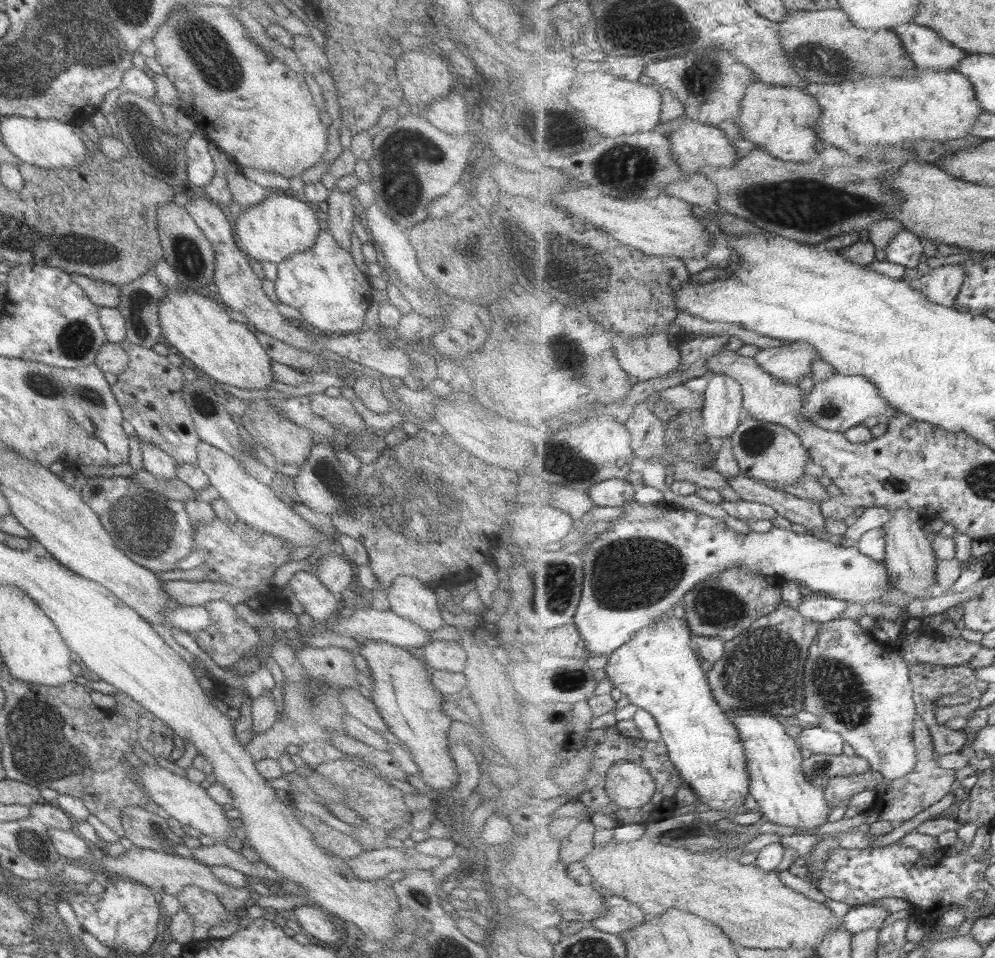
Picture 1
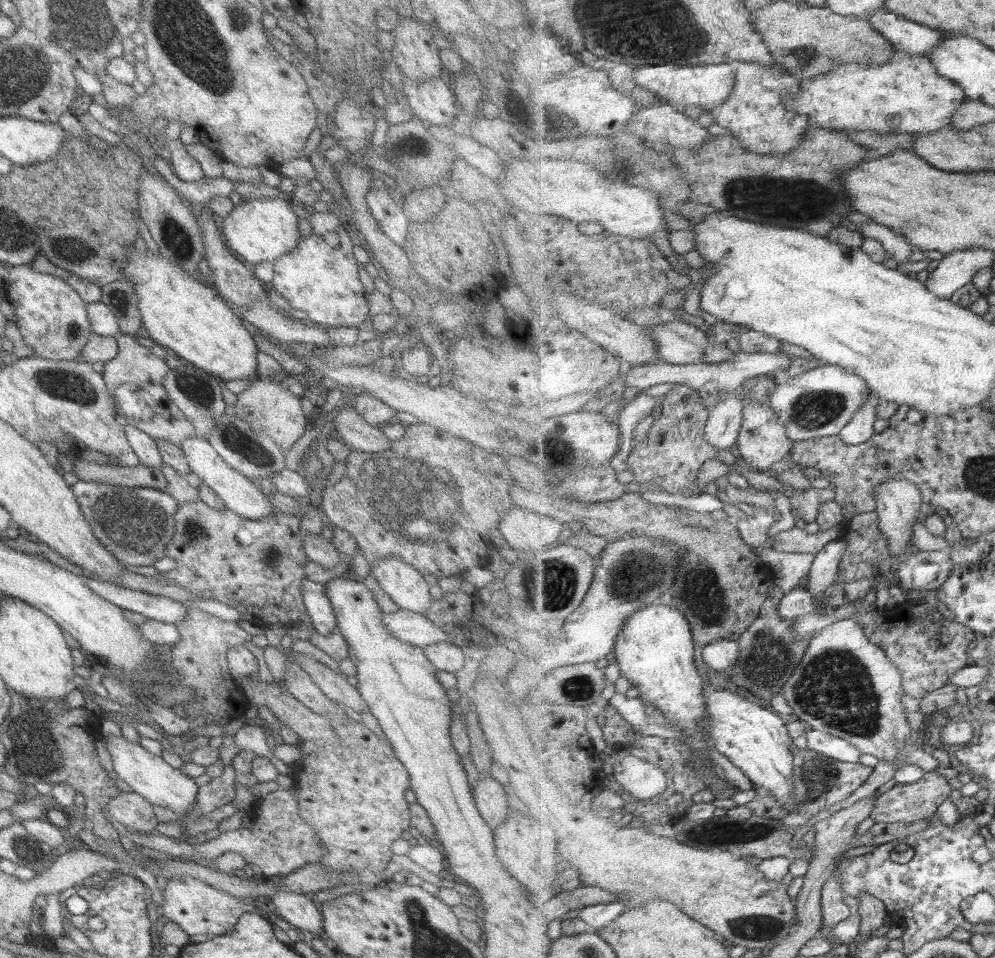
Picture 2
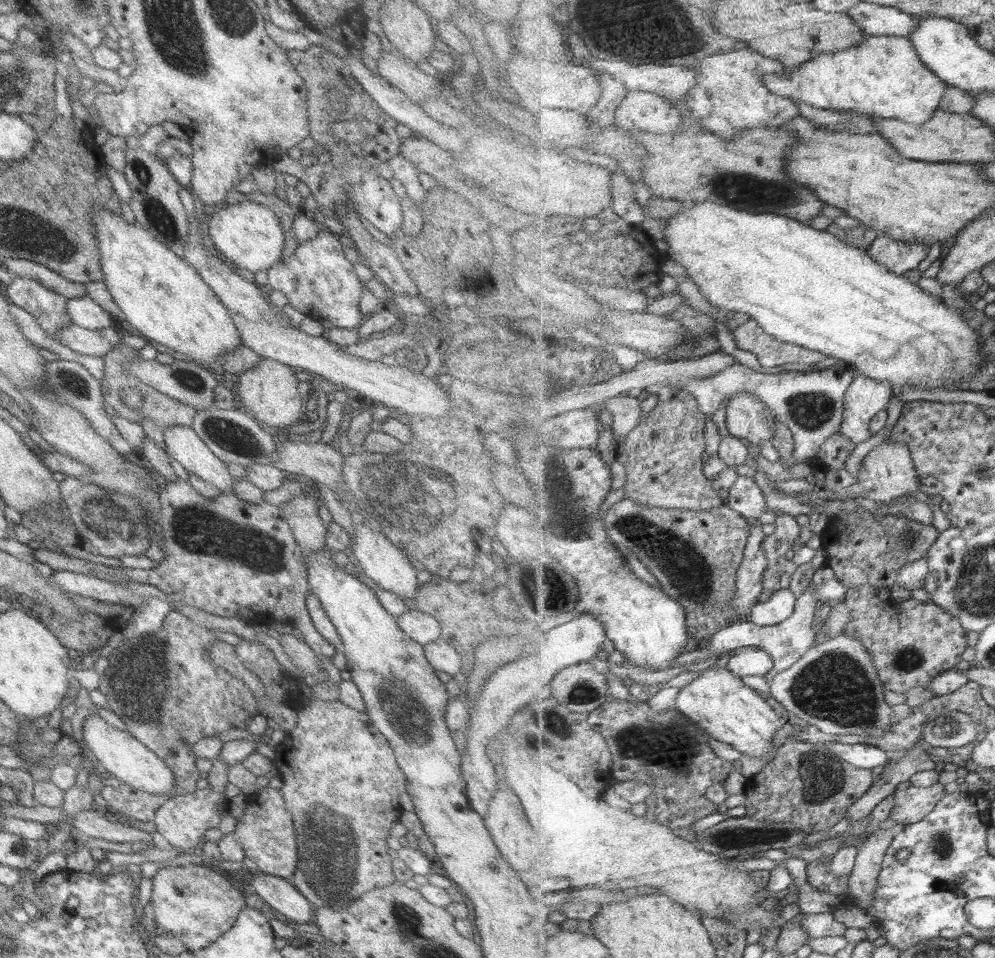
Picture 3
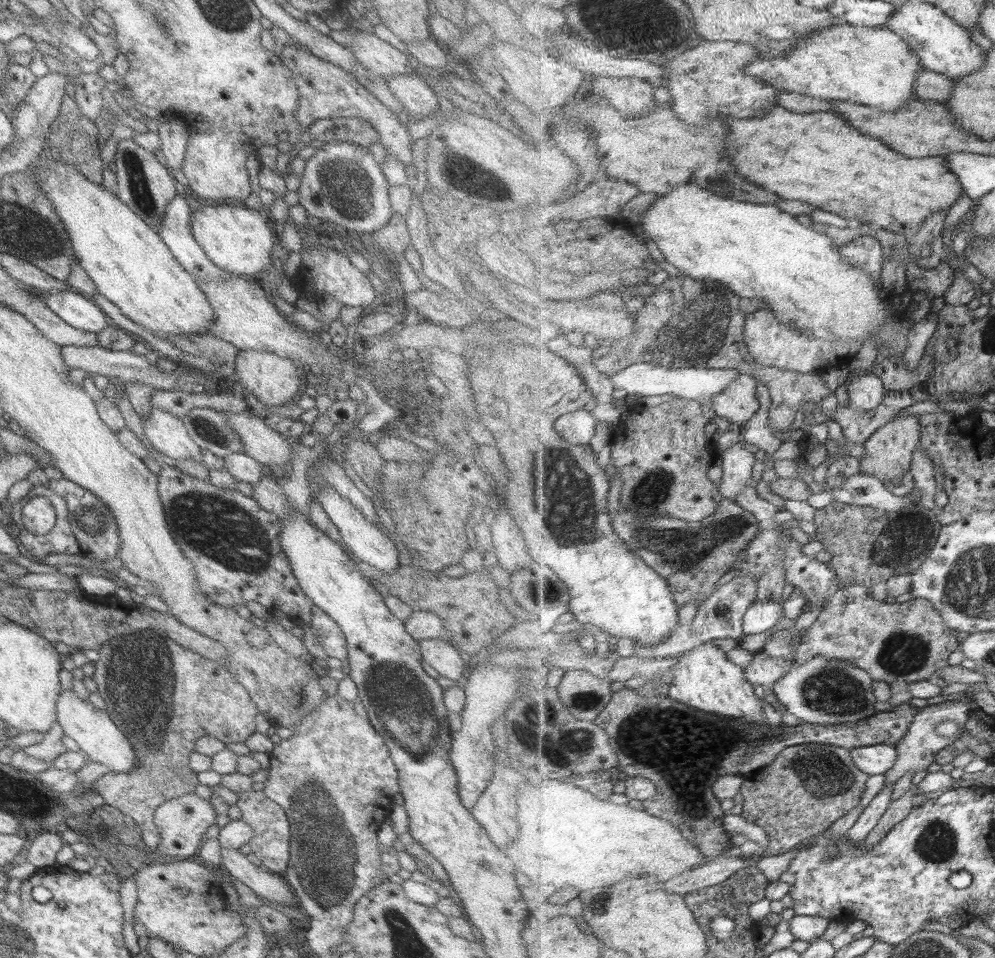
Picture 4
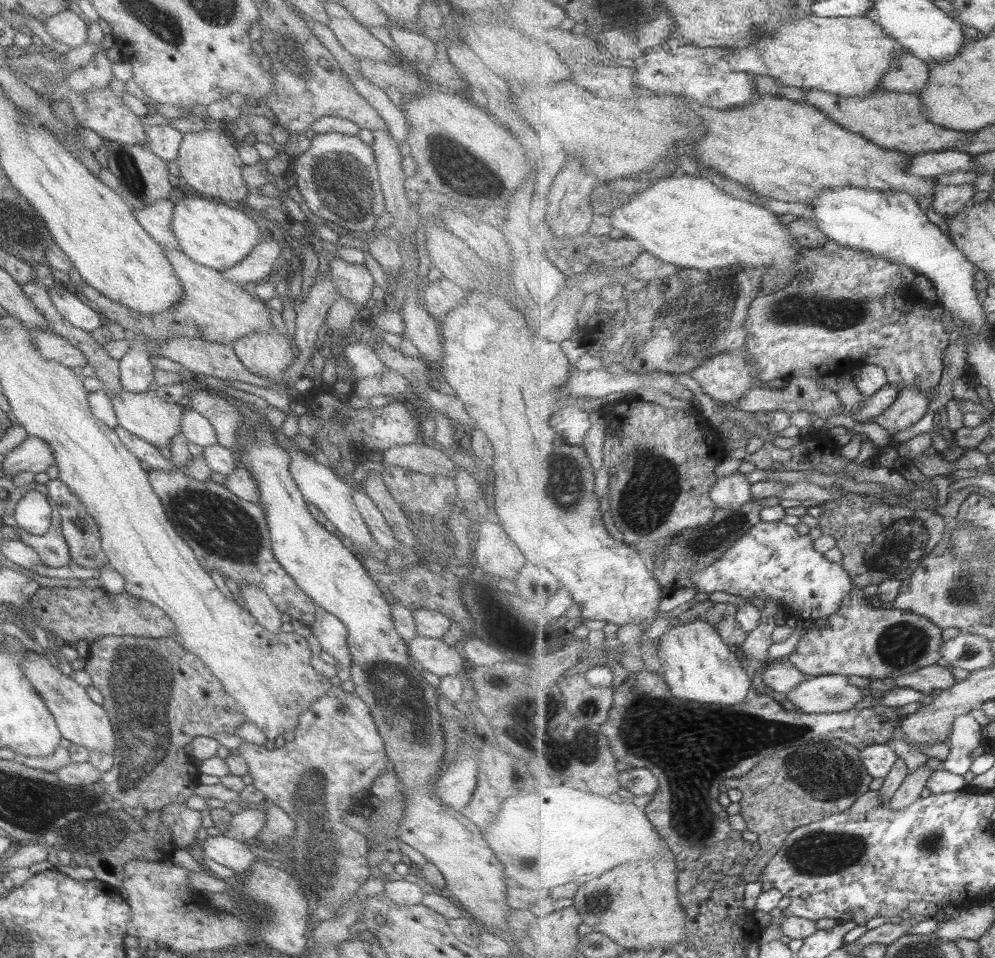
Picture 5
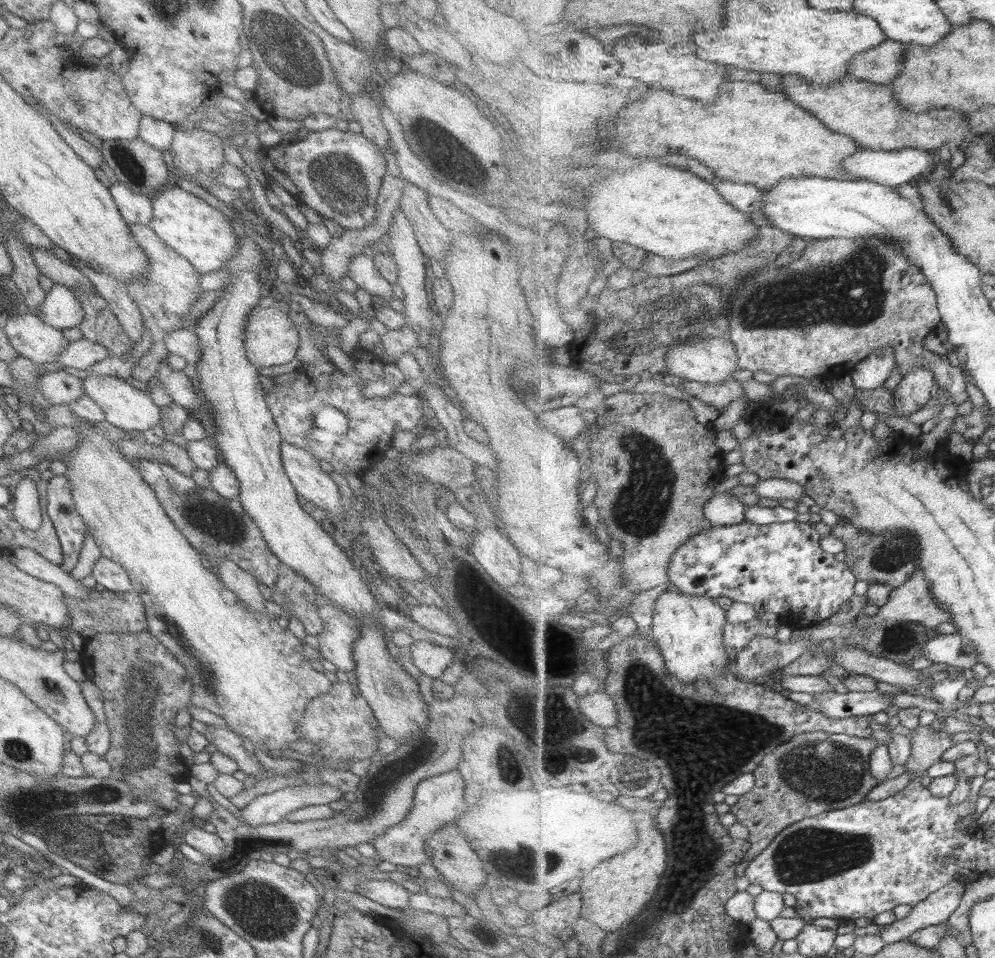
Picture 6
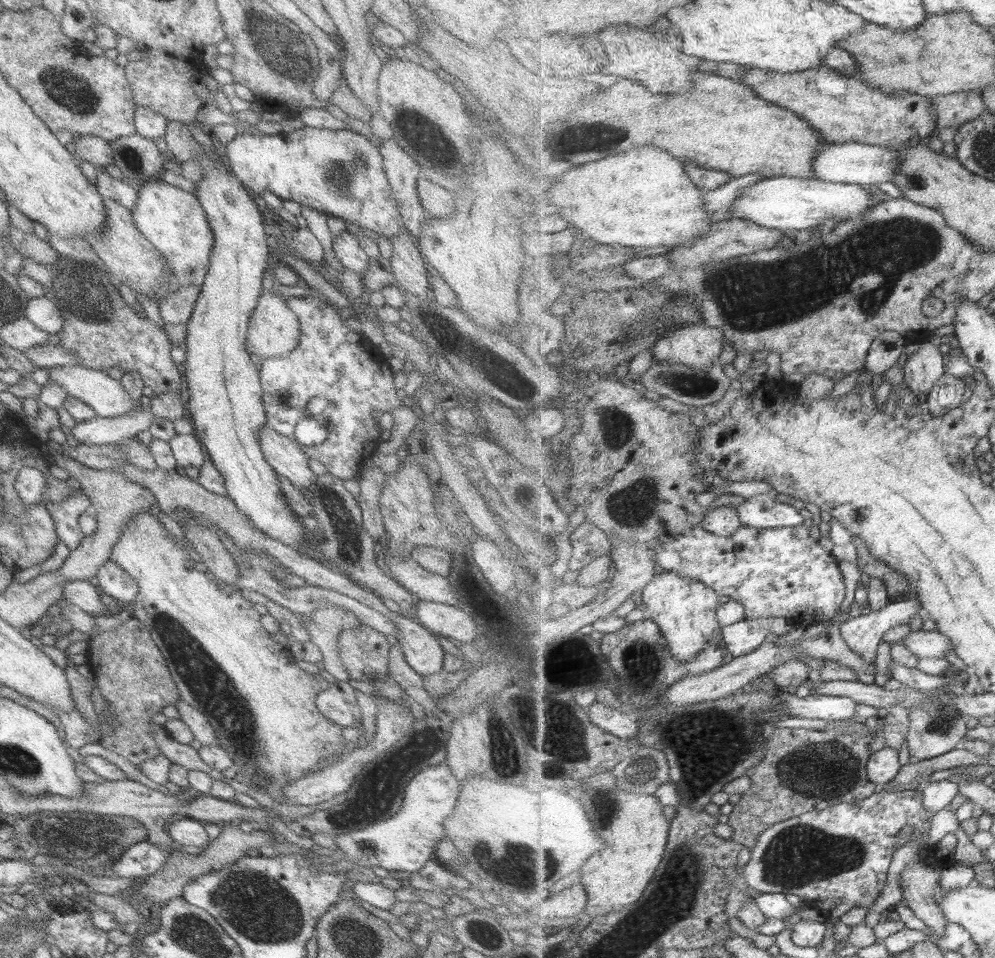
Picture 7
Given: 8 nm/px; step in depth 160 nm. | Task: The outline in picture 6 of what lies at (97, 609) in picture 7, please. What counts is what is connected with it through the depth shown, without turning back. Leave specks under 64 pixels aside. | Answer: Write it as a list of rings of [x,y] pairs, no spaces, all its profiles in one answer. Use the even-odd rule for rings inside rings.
[[[29,548],[12,550],[7,555],[9,563],[13,564],[17,570],[37,580],[54,584],[64,595],[71,598],[83,600],[84,596],[91,591],[91,589],[83,587],[80,580],[71,578],[69,571],[65,572],[60,566],[49,563]]]

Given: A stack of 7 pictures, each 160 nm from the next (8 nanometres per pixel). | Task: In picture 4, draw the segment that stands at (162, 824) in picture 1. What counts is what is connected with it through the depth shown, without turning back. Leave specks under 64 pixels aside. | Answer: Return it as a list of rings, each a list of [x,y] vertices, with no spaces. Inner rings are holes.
[[[137,630],[133,633],[127,633],[126,635],[117,635],[114,638],[108,639],[103,646],[97,650],[98,660],[95,661],[94,673],[92,676],[93,682],[96,683],[97,693],[103,699],[105,705],[105,712],[111,719],[111,722],[127,737],[127,740],[131,743],[132,749],[138,758],[137,765],[133,771],[129,773],[113,773],[108,772],[107,775],[99,777],[95,781],[95,792],[102,798],[102,802],[106,805],[116,808],[121,814],[133,819],[133,822],[140,828],[140,835],[142,838],[142,846],[153,851],[159,842],[159,835],[157,829],[152,822],[152,814],[154,810],[166,800],[170,798],[177,798],[182,794],[193,793],[195,785],[198,783],[196,779],[196,773],[192,772],[188,766],[187,757],[191,752],[194,752],[194,741],[196,738],[203,735],[209,735],[210,737],[220,740],[224,745],[234,742],[242,743],[244,738],[247,738],[250,734],[255,732],[255,714],[258,710],[253,701],[249,698],[246,690],[242,684],[239,684],[230,672],[227,672],[222,665],[216,665],[214,662],[191,652],[178,644],[175,644],[169,637],[165,636],[163,632],[159,630]]]

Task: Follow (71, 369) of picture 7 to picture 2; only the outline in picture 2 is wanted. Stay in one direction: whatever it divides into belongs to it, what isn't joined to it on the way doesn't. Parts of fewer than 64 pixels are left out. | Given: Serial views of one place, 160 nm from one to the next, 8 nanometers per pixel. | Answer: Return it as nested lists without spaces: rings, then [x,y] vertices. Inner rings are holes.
[[[192,436],[182,440],[179,448],[190,472],[193,472],[202,484],[214,492],[224,505],[224,509],[228,509],[247,521],[259,521],[273,515],[275,511],[267,502],[265,494],[261,494],[261,491],[257,490],[247,478],[239,475],[239,472],[232,470],[224,460],[221,460],[221,457],[206,440]]]

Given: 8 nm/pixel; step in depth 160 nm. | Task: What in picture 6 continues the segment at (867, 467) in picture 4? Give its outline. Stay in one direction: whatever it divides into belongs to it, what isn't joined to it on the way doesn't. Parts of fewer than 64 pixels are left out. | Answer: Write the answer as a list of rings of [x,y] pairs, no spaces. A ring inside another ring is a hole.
[[[920,366],[903,377],[894,391],[894,416],[909,416],[921,410],[939,387],[935,375],[926,366]]]

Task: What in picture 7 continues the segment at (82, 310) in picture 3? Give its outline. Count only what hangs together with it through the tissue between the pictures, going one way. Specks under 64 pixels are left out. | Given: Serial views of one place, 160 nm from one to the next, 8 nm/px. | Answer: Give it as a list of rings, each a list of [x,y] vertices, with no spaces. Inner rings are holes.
[[[43,296],[30,298],[24,308],[25,317],[35,328],[47,334],[56,334],[63,330],[64,318],[60,310]]]

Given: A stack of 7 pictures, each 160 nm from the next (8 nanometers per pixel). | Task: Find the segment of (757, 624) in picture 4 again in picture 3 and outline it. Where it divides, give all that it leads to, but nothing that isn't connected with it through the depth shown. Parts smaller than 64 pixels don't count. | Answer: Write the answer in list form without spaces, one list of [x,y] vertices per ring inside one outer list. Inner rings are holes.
[[[789,588],[775,590],[771,598],[765,602],[759,602],[750,612],[748,620],[759,626],[776,626],[788,620],[795,613],[798,597]]]

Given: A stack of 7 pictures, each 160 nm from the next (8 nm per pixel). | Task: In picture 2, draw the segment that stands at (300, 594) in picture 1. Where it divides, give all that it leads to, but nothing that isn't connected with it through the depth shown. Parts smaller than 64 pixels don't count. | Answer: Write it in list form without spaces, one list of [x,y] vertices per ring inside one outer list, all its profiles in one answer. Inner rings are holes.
[[[310,579],[300,582],[302,605],[307,619],[311,621],[311,628],[321,637],[336,634],[335,616],[331,610],[330,600],[325,594],[325,586]]]

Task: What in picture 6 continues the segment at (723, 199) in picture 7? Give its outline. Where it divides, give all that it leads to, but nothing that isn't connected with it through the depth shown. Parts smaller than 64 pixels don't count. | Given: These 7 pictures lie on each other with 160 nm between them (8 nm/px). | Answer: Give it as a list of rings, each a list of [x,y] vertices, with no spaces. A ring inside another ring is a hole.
[[[718,180],[716,187],[725,197],[725,200],[733,204],[735,208],[747,214],[749,212],[762,212],[765,204],[764,193],[755,185]]]

